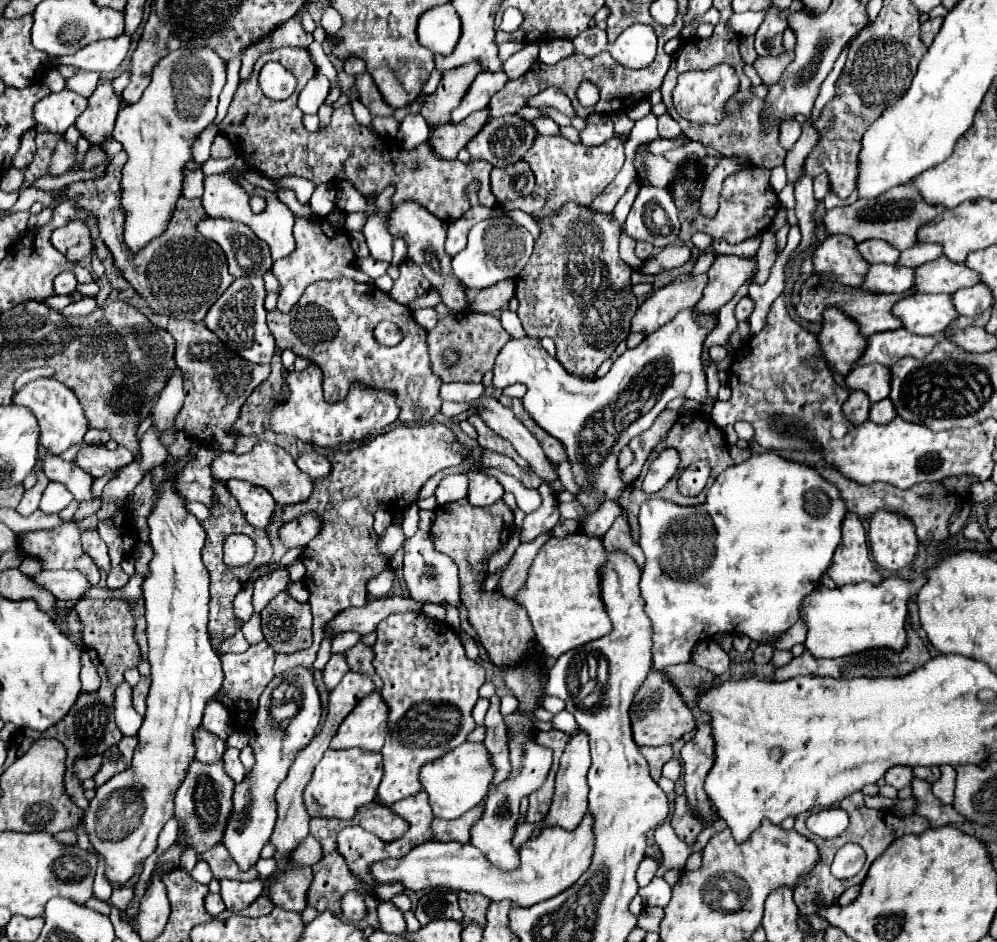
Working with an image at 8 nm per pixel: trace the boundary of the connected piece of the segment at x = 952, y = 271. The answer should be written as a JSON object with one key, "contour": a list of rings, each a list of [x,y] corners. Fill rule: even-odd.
{"contour":[[[945,255],[915,269],[915,289],[919,293],[953,295],[953,291],[977,285],[979,281],[977,271],[969,271],[965,263],[953,263],[945,259]]]}

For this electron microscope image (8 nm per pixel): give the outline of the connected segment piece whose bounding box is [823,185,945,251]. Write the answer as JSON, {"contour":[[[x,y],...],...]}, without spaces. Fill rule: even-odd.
{"contour":[[[901,185],[901,187],[893,187],[879,199],[869,199],[869,201],[859,199],[849,207],[831,209],[825,213],[823,221],[825,221],[829,233],[847,235],[847,237],[855,239],[857,243],[867,241],[867,239],[883,239],[889,245],[893,245],[895,249],[905,251],[917,243],[917,231],[925,223],[933,221],[943,211],[945,211],[945,207],[929,207],[929,203],[925,203],[925,199],[921,199],[921,195],[917,195],[915,187]]]}

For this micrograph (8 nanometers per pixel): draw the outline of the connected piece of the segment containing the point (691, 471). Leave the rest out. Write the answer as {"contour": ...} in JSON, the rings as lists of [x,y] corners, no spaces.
{"contour":[[[703,461],[693,463],[679,475],[679,491],[687,497],[699,495],[707,485],[707,479],[709,479],[709,465]]]}

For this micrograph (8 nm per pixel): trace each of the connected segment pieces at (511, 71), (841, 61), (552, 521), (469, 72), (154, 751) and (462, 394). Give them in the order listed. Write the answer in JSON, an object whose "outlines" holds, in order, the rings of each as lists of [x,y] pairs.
{"outlines":[[[[525,45],[521,51],[517,51],[515,55],[511,55],[505,63],[503,63],[503,71],[507,73],[509,79],[517,79],[521,77],[533,61],[537,61],[537,53],[539,53],[539,45]]],[[[849,43],[843,47],[841,55],[839,55],[839,57],[837,57],[837,61],[835,61],[833,71],[827,75],[827,79],[825,79],[825,81],[823,81],[823,85],[821,85],[819,97],[817,97],[815,107],[813,107],[813,124],[817,121],[819,113],[821,113],[821,107],[823,107],[827,101],[831,101],[831,99],[833,99],[833,95],[835,95],[835,81],[837,81],[837,77],[839,77],[841,69],[843,69],[843,65],[845,65],[845,59],[847,59],[847,49],[849,49]]],[[[543,483],[539,487],[539,493],[543,497],[543,503],[537,511],[529,513],[523,521],[523,531],[521,531],[521,541],[527,543],[527,541],[533,541],[537,535],[553,529],[559,521],[559,511],[557,511],[557,493],[547,485]]],[[[467,63],[465,67],[457,67],[455,71],[445,71],[437,91],[423,101],[421,115],[427,119],[427,123],[431,123],[433,127],[447,123],[449,113],[465,97],[465,91],[469,91],[467,87],[471,87],[477,73],[481,73],[481,63]]],[[[165,463],[151,469],[153,487],[157,489],[157,499],[147,517],[149,541],[153,547],[153,559],[149,563],[149,575],[143,577],[143,599],[147,617],[147,639],[149,639],[149,663],[151,663],[151,687],[147,693],[147,711],[143,725],[137,733],[139,745],[133,755],[129,769],[113,775],[105,785],[97,787],[95,797],[89,801],[83,823],[89,833],[91,845],[105,859],[105,877],[115,887],[125,887],[133,879],[137,865],[141,865],[157,849],[157,837],[163,825],[173,817],[173,795],[185,777],[189,763],[195,761],[195,733],[201,727],[203,709],[209,699],[221,687],[223,671],[219,655],[211,649],[207,633],[209,615],[209,573],[201,561],[201,549],[205,543],[205,531],[195,515],[185,509],[185,499],[173,491],[177,475],[169,475]]],[[[447,383],[441,387],[443,401],[473,401],[485,393],[483,383]]]]}

